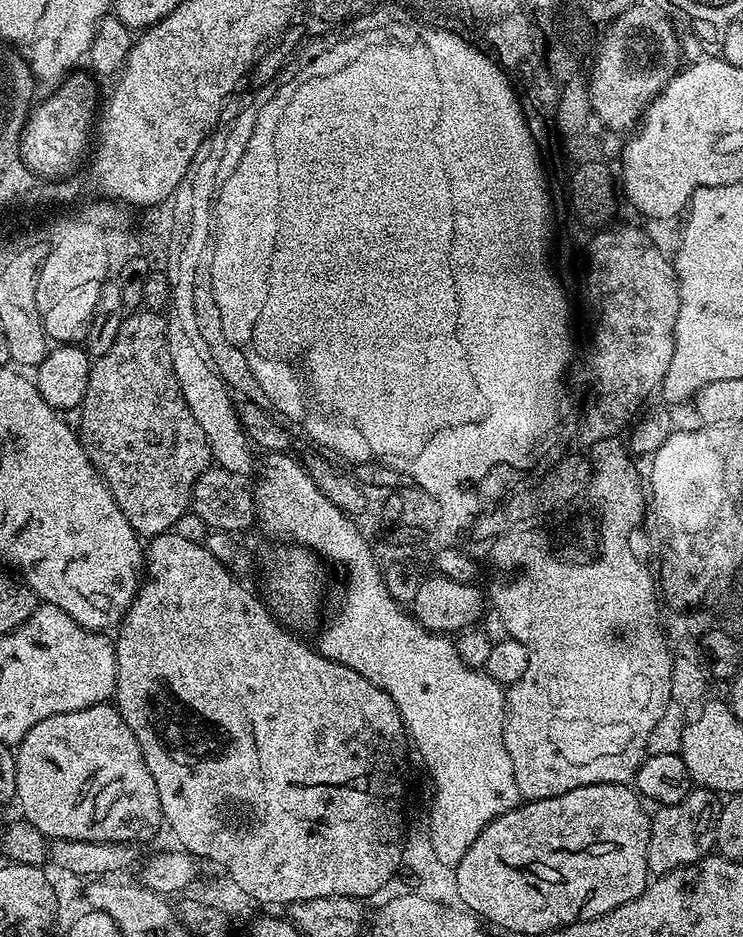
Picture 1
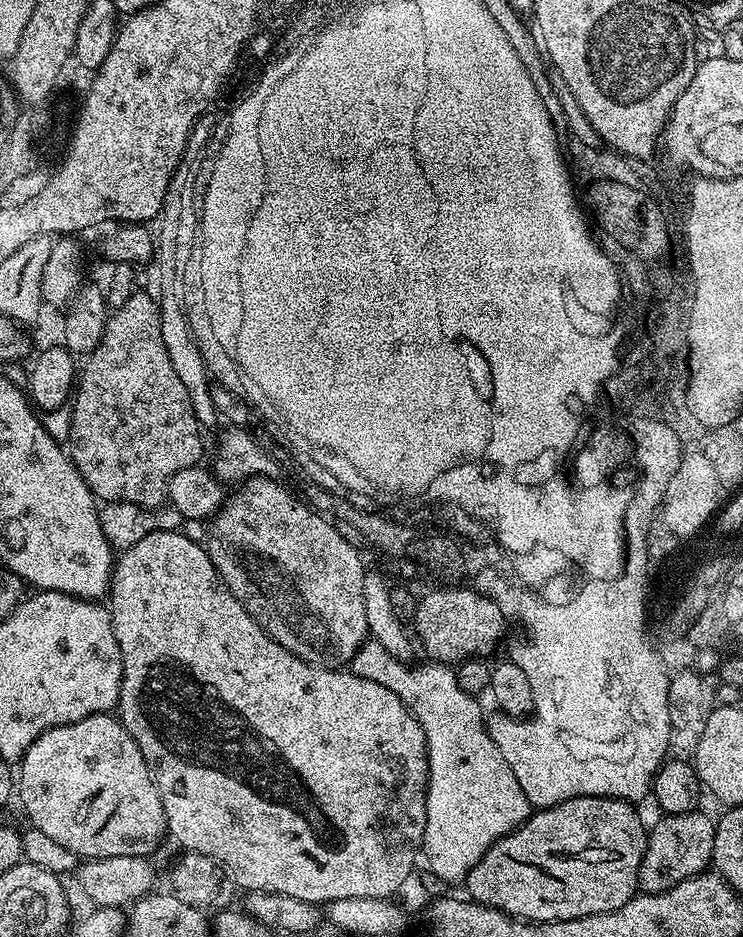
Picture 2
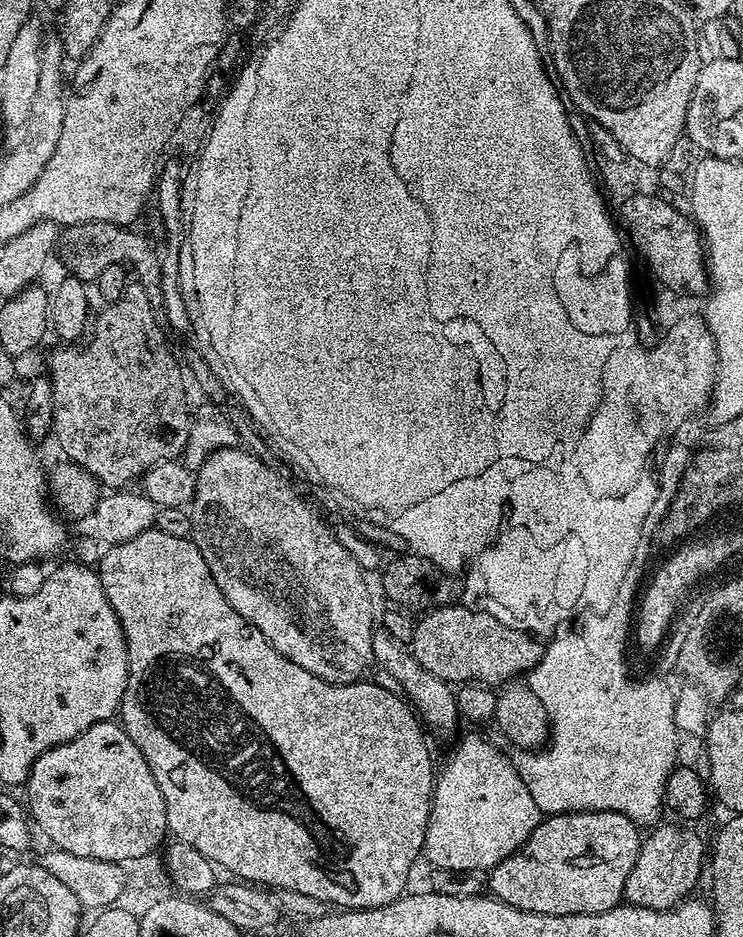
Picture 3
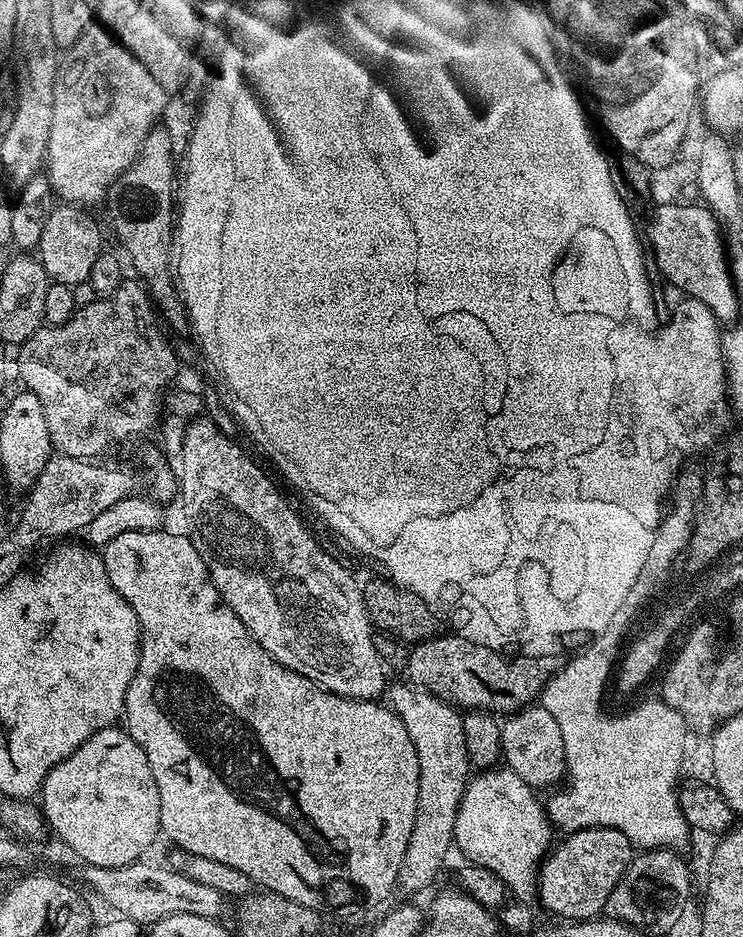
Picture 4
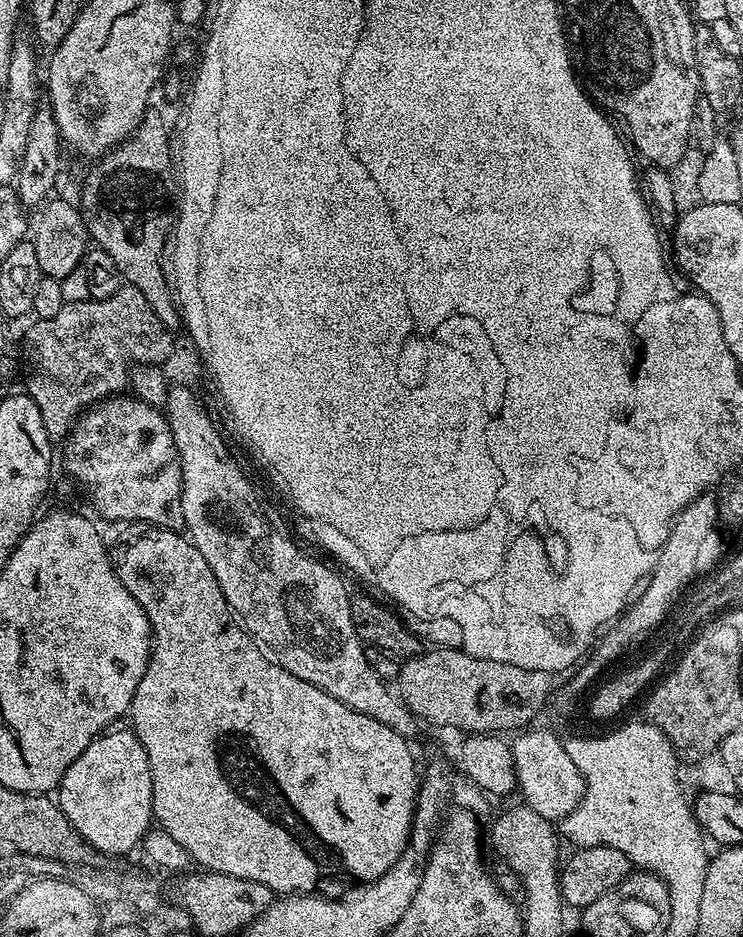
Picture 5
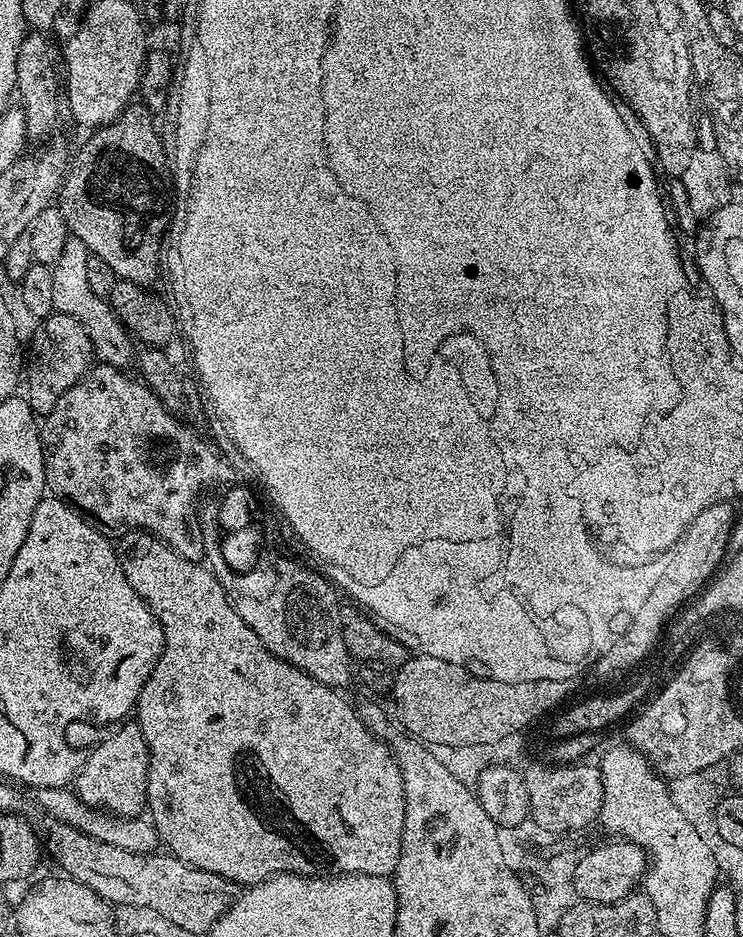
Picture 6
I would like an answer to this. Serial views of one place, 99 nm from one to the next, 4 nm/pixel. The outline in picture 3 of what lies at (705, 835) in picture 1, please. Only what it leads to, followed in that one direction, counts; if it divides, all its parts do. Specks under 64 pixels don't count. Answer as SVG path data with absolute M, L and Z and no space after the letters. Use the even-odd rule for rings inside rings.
M661 823L641 839L634 870L630 870L624 887L627 903L646 910L670 910L695 893L692 891L700 880L700 871L706 868L706 844L704 848L703 838L692 829L695 827L675 823Z

